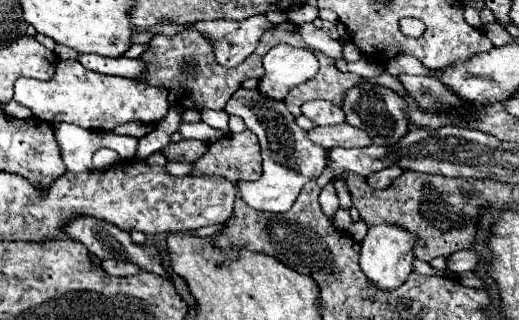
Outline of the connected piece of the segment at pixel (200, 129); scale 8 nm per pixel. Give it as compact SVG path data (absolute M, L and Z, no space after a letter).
M180 123L178 133L186 139L200 139L200 141L218 141L218 137L224 135L222 131L216 131L206 123Z

